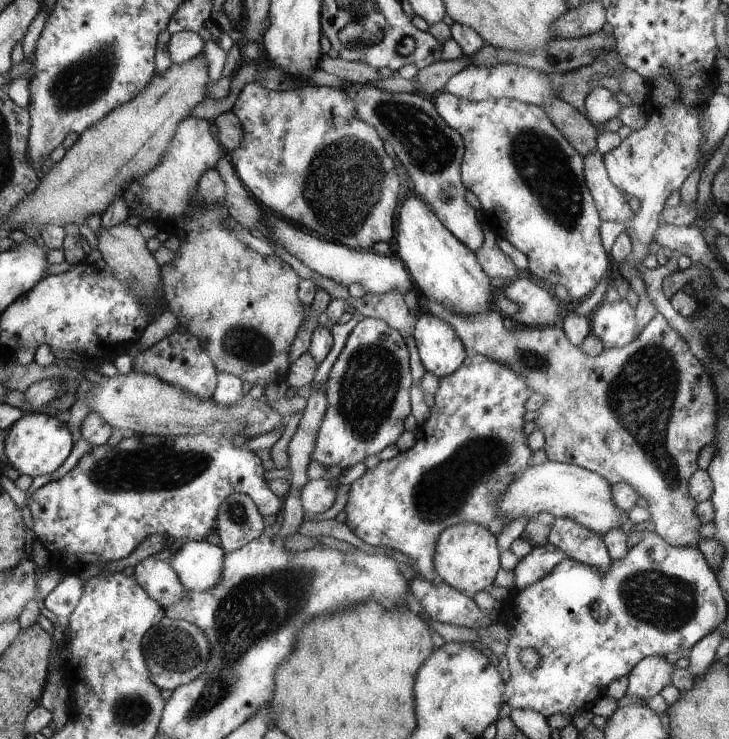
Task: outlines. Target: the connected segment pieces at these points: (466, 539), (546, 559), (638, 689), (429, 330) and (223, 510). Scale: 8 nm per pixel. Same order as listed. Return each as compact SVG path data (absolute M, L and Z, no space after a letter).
M462 522L450 526L440 534L435 550L435 572L448 586L473 597L476 592L493 584L498 570L500 548L496 544L496 536L488 528L472 522Z
M548 543L541 547L533 547L531 552L518 562L514 572L514 588L516 591L528 588L530 584L545 577L566 555Z
M666 655L643 658L628 673L628 690L626 692L640 700L660 694L663 688L671 683L672 672L676 667L676 664L668 662Z
M421 311L414 324L412 337L422 366L439 379L454 374L466 361L467 351L463 341L456 330L444 322L444 318Z
M230 494L220 504L216 518L216 532L224 554L246 546L264 535L264 522L256 504L248 495Z

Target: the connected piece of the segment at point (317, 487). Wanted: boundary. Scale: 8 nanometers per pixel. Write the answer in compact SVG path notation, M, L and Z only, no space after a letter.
M329 478L309 480L301 489L294 492L305 512L320 514L332 508L336 501L338 489L332 488Z

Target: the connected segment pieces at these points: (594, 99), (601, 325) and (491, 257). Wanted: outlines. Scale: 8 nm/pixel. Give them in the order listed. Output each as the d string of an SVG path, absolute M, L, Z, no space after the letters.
M596 86L594 90L590 90L584 106L585 114L596 124L606 124L611 119L618 117L623 108L616 94L604 86Z
M627 299L609 302L603 300L590 316L591 334L600 338L605 348L622 348L636 340L640 330L636 324L635 308Z
M490 228L485 231L486 241L480 250L475 251L476 258L482 264L484 272L492 278L502 278L505 280L505 285L516 280L519 276L525 275L514 266L514 262L497 245L498 236L495 232Z

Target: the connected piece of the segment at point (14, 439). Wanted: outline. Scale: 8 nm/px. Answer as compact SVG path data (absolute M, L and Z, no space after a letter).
M32 412L23 415L19 420L7 428L4 440L4 455L8 463L19 474L26 474L32 479L36 476L52 474L59 466L64 464L68 454L72 452L74 440L70 430L56 420L56 416L50 416L44 412Z

